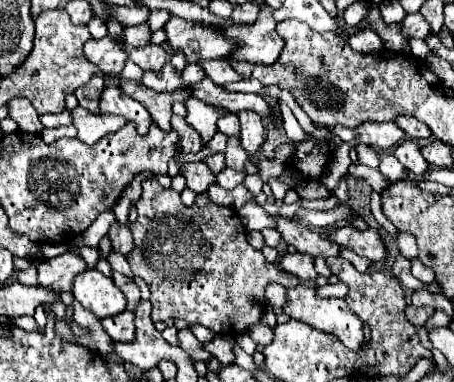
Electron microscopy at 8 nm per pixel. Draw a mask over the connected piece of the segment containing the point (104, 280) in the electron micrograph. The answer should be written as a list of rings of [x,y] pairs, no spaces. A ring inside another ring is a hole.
[[[86,269],[78,273],[72,283],[72,295],[84,309],[92,311],[100,319],[126,309],[126,297],[122,291],[98,269]]]

